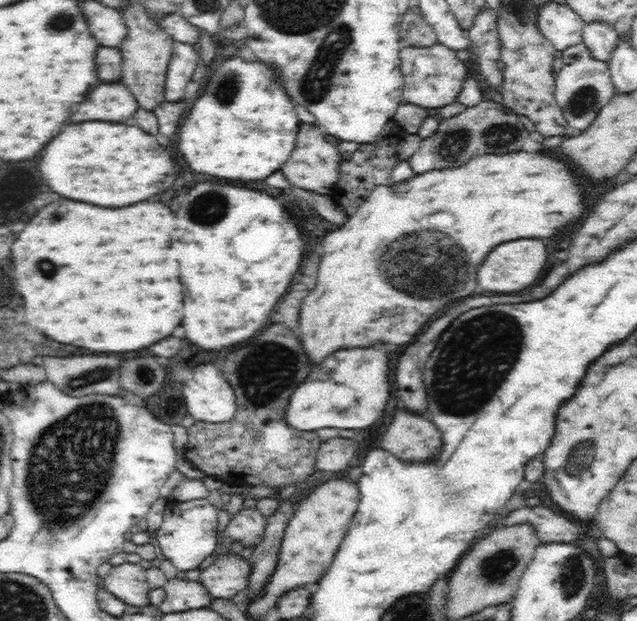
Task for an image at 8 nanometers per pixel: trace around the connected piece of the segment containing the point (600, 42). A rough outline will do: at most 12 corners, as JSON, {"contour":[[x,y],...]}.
{"contour":[[584,23],[582,41],[609,62],[618,36],[611,24]]}

